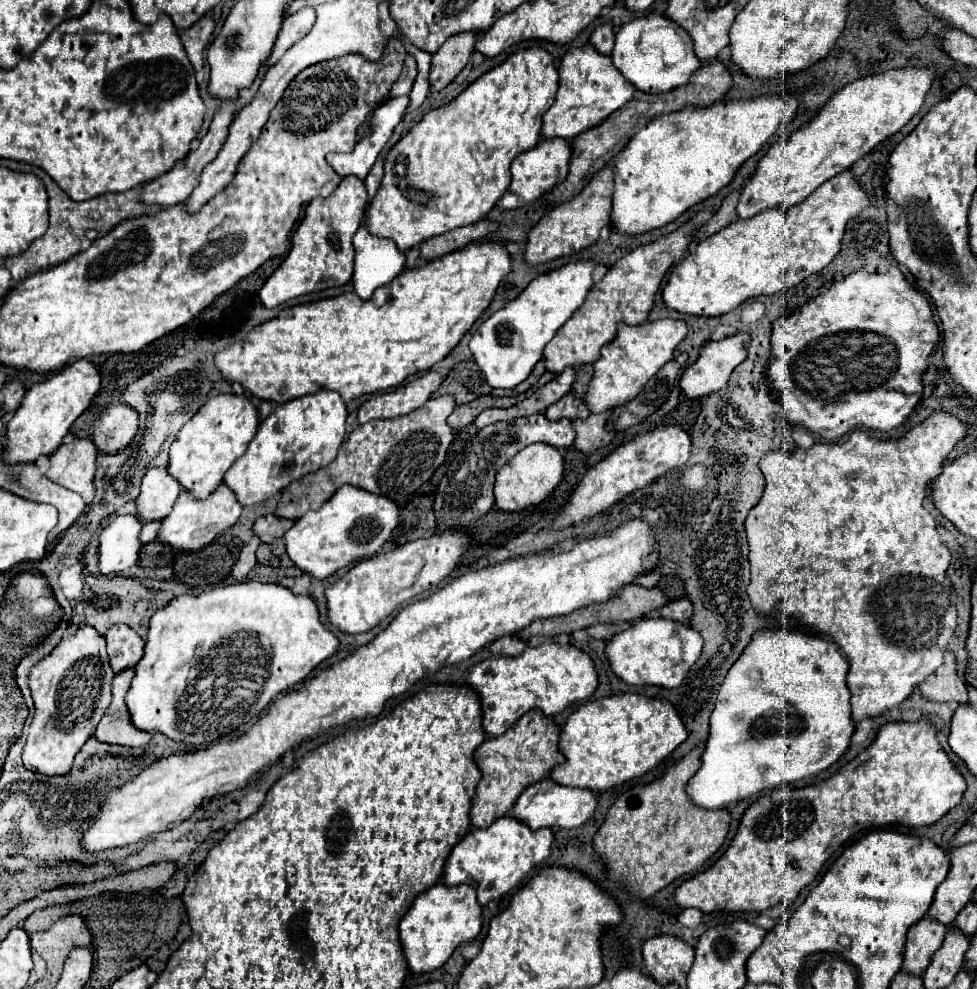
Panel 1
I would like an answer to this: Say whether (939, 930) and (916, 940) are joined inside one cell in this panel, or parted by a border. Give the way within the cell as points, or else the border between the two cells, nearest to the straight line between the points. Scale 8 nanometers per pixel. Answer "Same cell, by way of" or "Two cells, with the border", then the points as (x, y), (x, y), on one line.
Same cell, by way of (933, 926), (923, 933)

